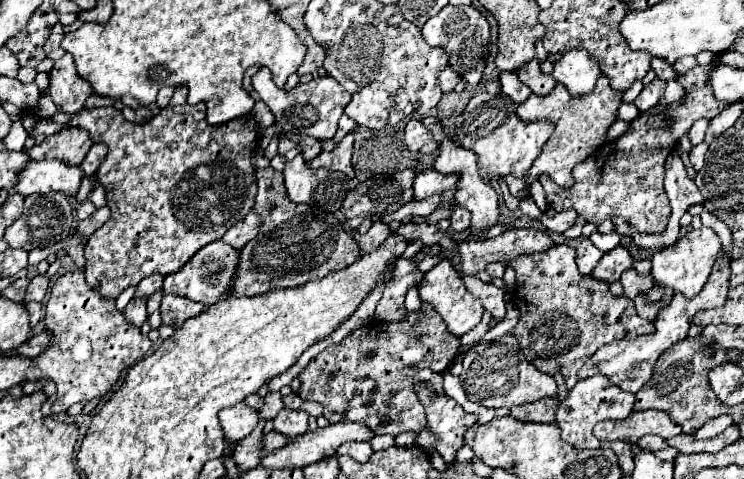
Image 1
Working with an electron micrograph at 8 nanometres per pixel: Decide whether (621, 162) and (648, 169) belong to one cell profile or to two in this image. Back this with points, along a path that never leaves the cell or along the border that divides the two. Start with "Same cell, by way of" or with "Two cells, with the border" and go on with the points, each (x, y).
Same cell, by way of (634, 167)

